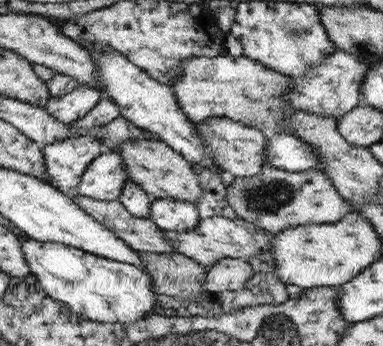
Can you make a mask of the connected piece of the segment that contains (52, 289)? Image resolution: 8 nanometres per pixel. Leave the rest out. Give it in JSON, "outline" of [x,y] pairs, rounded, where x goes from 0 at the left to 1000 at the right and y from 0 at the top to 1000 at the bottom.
{"outline":[[[57,685],[57,734],[117,850],[172,876],[219,922],[266,936],[337,936],[402,905],[413,861],[397,838],[392,792],[368,772],[300,757],[204,714],[65,685]]]}

